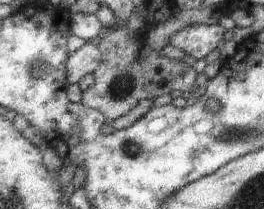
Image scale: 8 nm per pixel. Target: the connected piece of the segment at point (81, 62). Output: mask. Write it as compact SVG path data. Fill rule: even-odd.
M85 42L82 47L71 54L64 66L68 84L79 84L85 76L99 70L101 62L103 62L103 56L98 42Z

